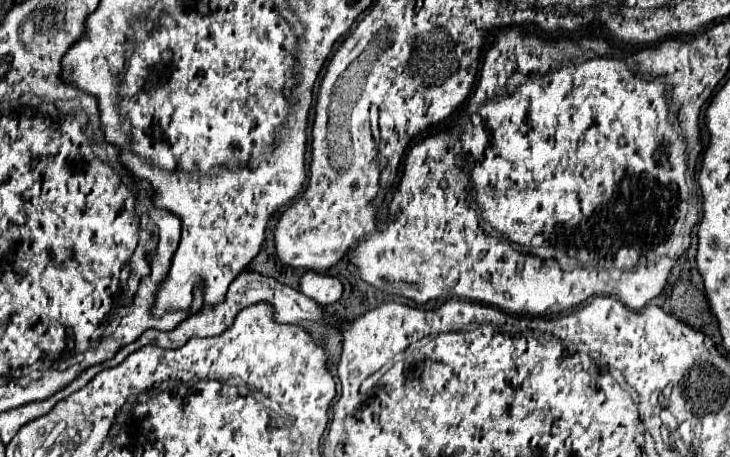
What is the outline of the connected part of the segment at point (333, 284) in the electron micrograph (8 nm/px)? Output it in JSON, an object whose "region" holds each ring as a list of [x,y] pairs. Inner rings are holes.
{"region":[[[305,272],[299,278],[299,290],[307,298],[315,300],[321,306],[337,302],[343,294],[343,286],[337,278],[325,276],[325,274],[319,274],[319,272]]]}

